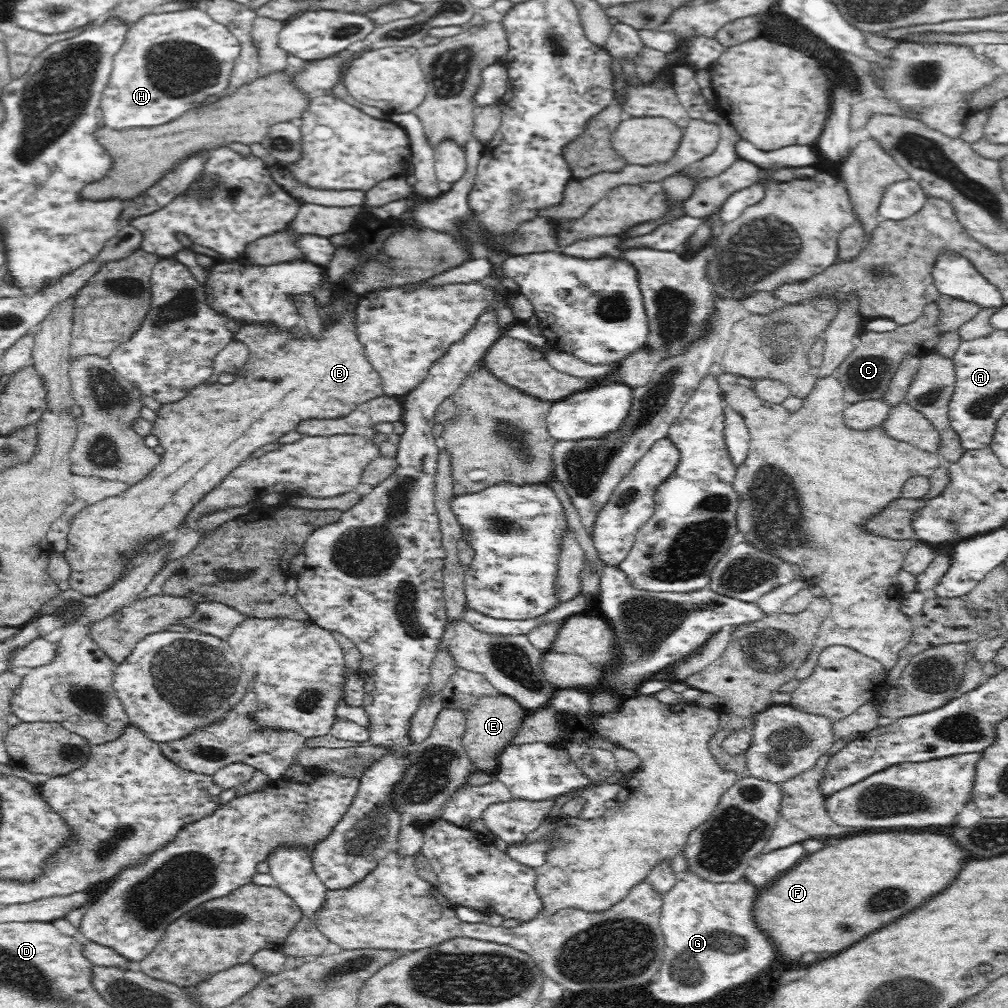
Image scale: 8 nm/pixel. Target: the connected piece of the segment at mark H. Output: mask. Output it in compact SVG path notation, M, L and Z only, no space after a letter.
M202 7L165 13L158 10L141 16L130 24L124 44L113 56L113 69L100 104L101 124L117 131L159 127L194 109L207 96L222 97L232 82L235 60L240 53L240 41L232 31L216 22Z

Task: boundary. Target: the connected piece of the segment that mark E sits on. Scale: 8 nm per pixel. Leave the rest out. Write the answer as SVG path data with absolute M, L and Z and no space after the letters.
M498 694L497 696L483 695L474 699L465 711L465 734L462 745L468 756L474 762L473 771L493 773L497 766L497 755L503 748L511 745L512 738L516 735L516 728L526 716L525 709L516 703L514 698Z

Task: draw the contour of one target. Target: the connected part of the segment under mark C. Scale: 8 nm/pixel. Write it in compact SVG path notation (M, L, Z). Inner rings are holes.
M936 303L926 304L922 308L922 314L906 325L898 325L896 330L878 333L865 330L859 336L862 343L855 348L842 362L833 370L833 375L840 381L843 388L843 397L847 404L854 404L861 400L876 400L883 398L883 393L888 388L888 382L900 366L906 356L918 355L932 350L938 344L942 331L937 328L938 307Z

